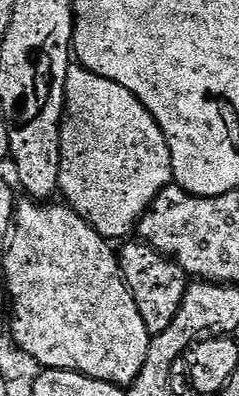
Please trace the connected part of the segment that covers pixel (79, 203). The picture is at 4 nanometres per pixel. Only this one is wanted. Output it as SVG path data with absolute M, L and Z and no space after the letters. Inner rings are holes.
M71 66L66 79L62 169L58 183L61 195L66 195L65 203L84 217L105 240L118 242L131 235L138 219L145 214L156 194L168 187L173 175L166 136L151 112L131 92L124 90L124 86L84 67Z

